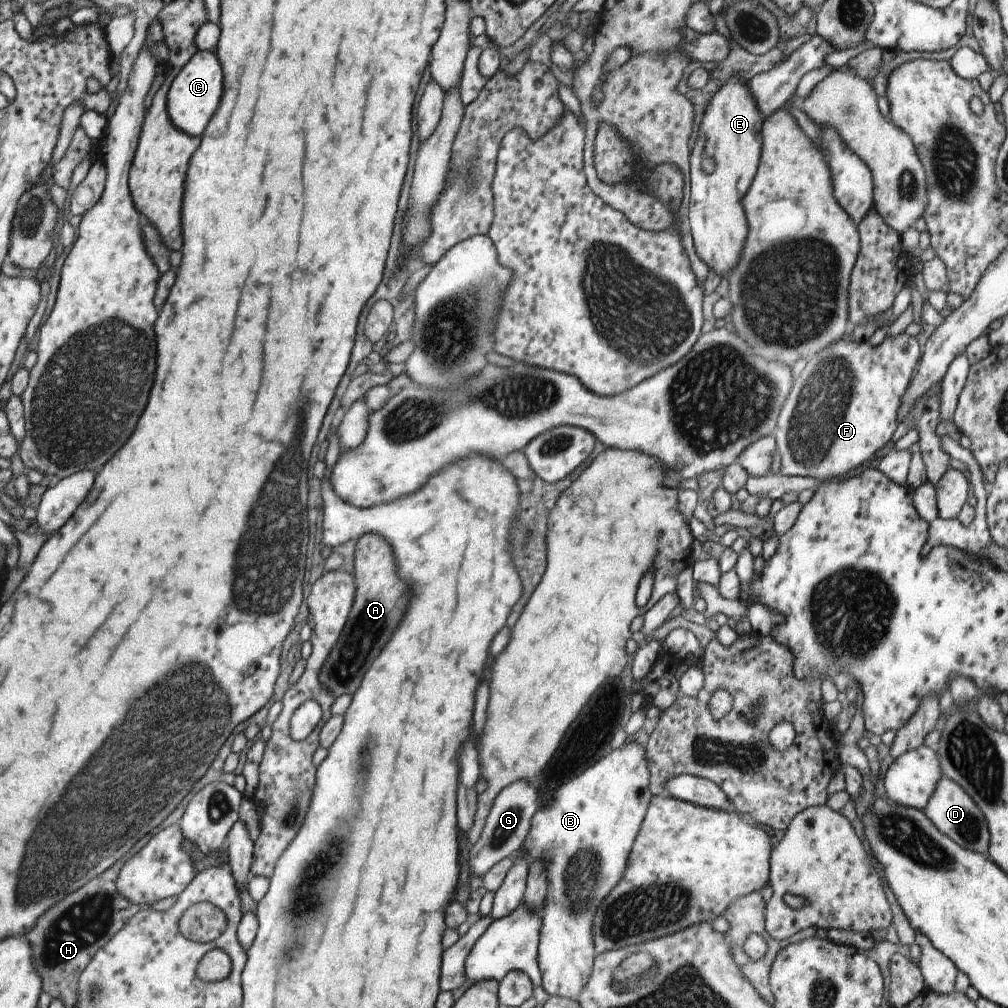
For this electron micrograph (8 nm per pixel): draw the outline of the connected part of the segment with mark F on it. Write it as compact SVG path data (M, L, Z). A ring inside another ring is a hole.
M905 333L885 336L877 346L843 335L839 340L830 342L819 354L823 354L823 358L807 376L805 386L801 388L799 380L793 384L772 430L771 436L779 452L781 475L825 480L841 476L873 458L873 454L893 438L891 434L897 425L897 407L911 379L913 366L920 357L917 339Z

